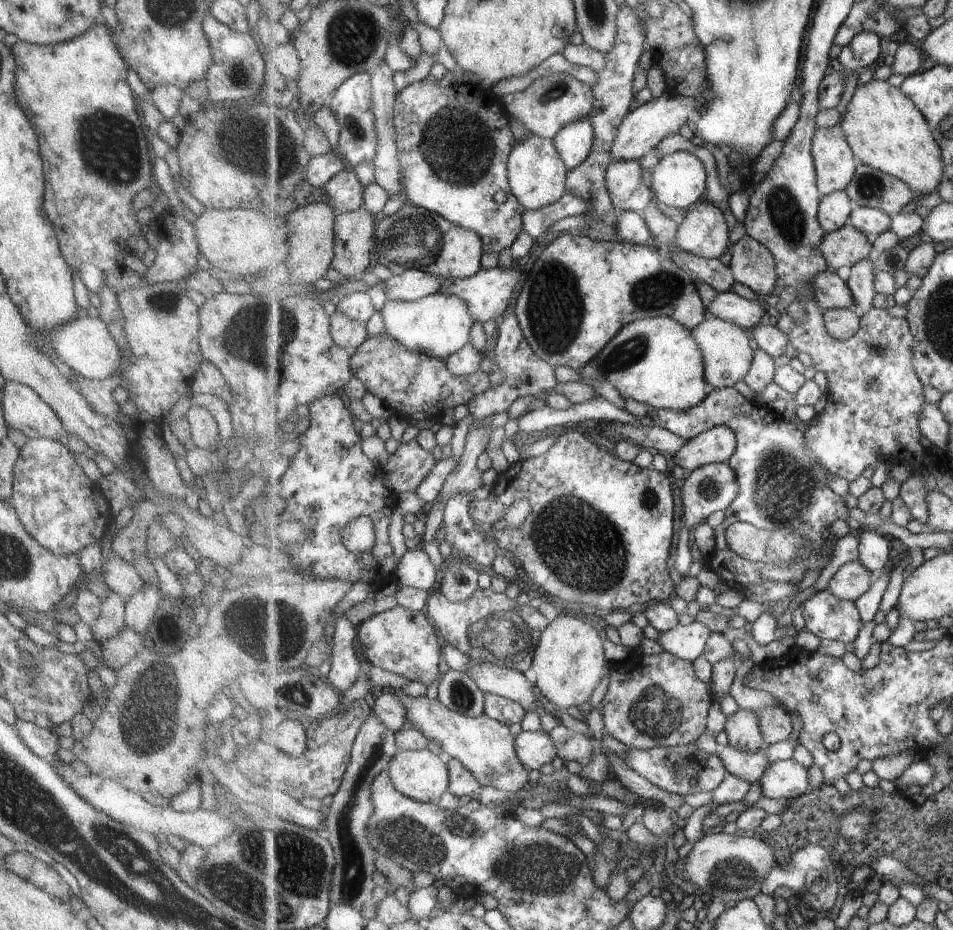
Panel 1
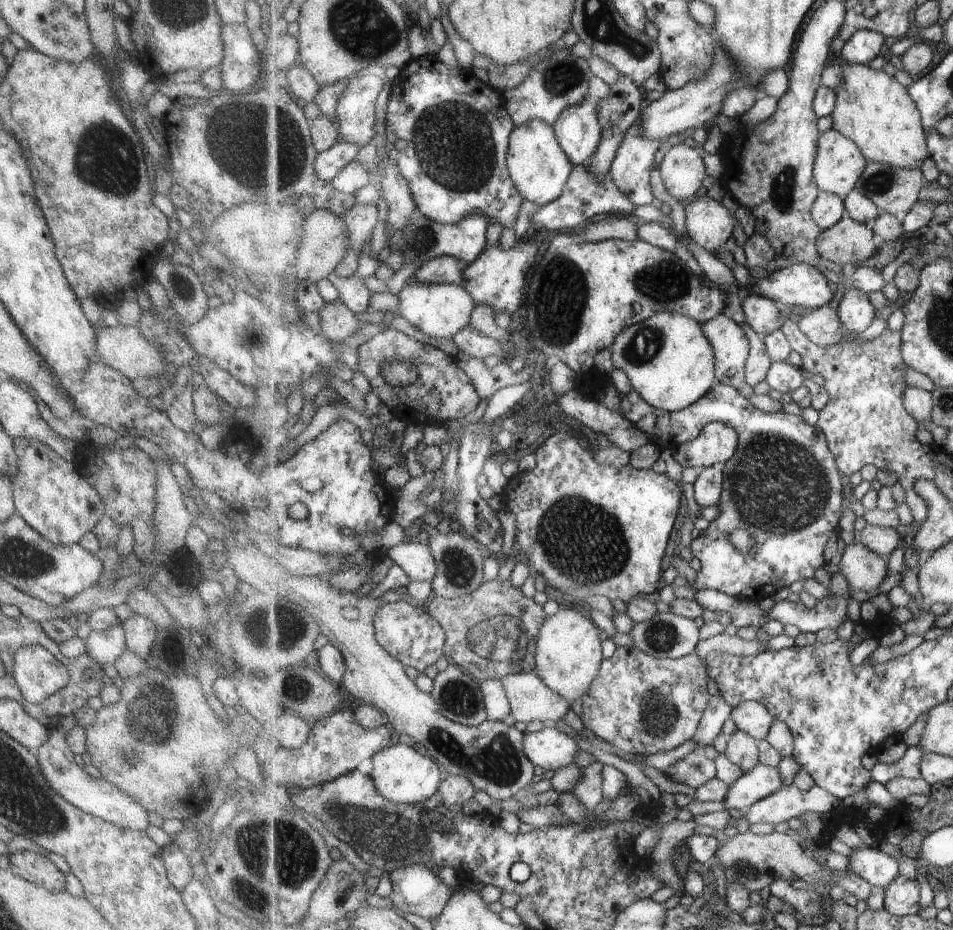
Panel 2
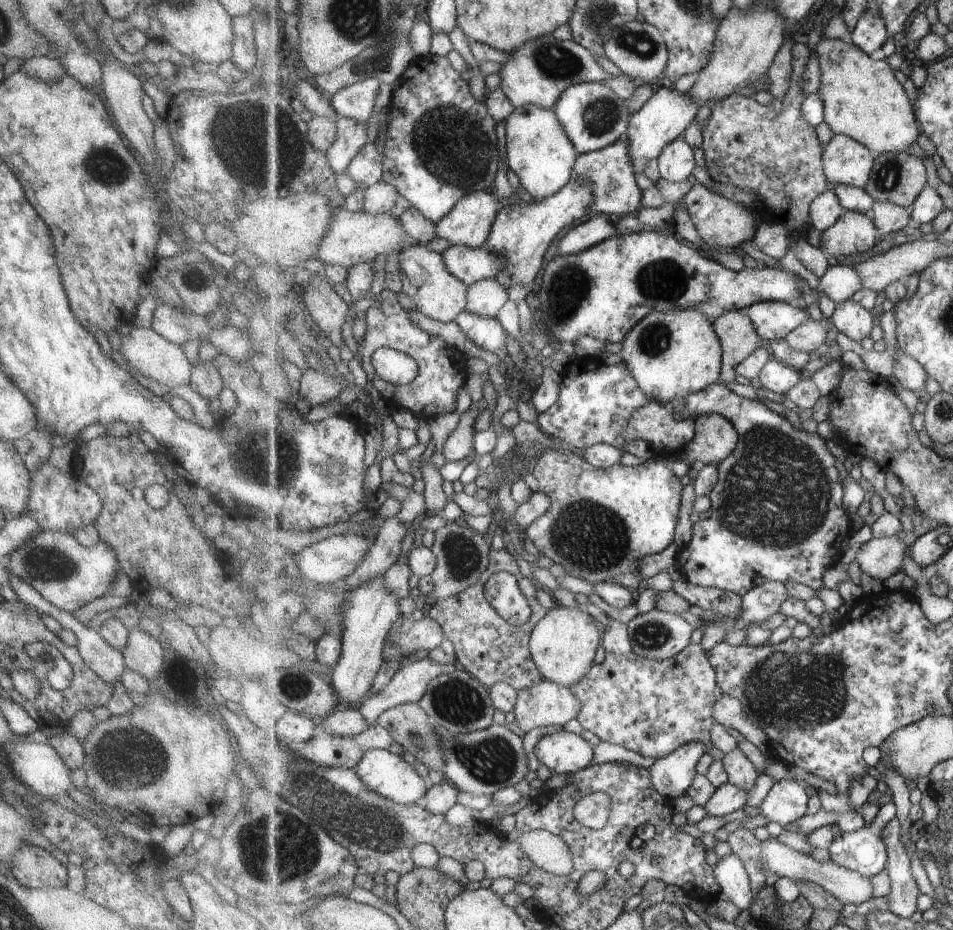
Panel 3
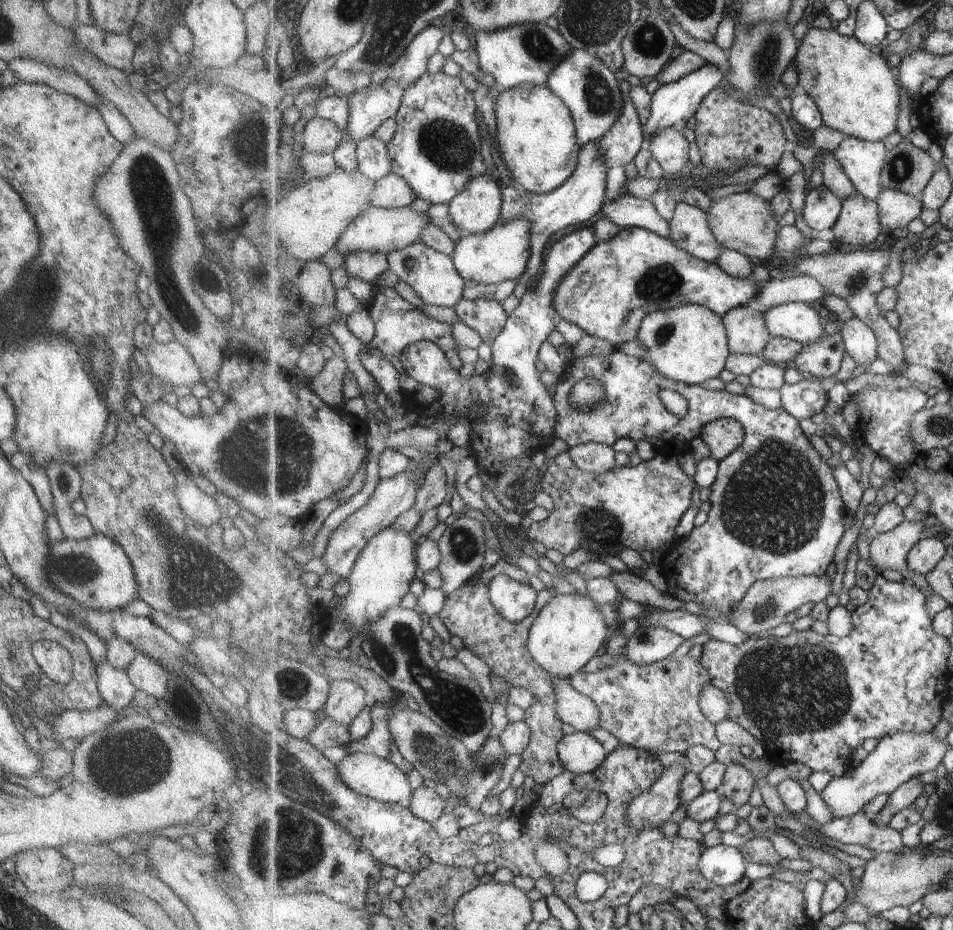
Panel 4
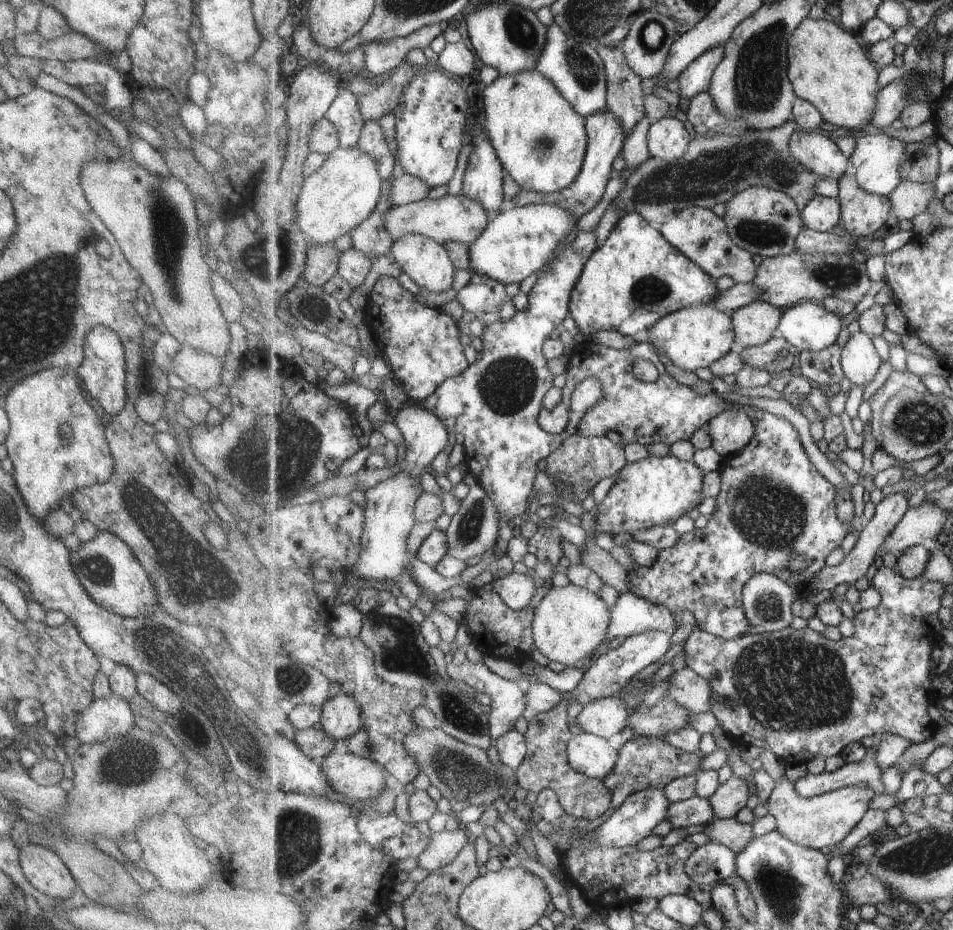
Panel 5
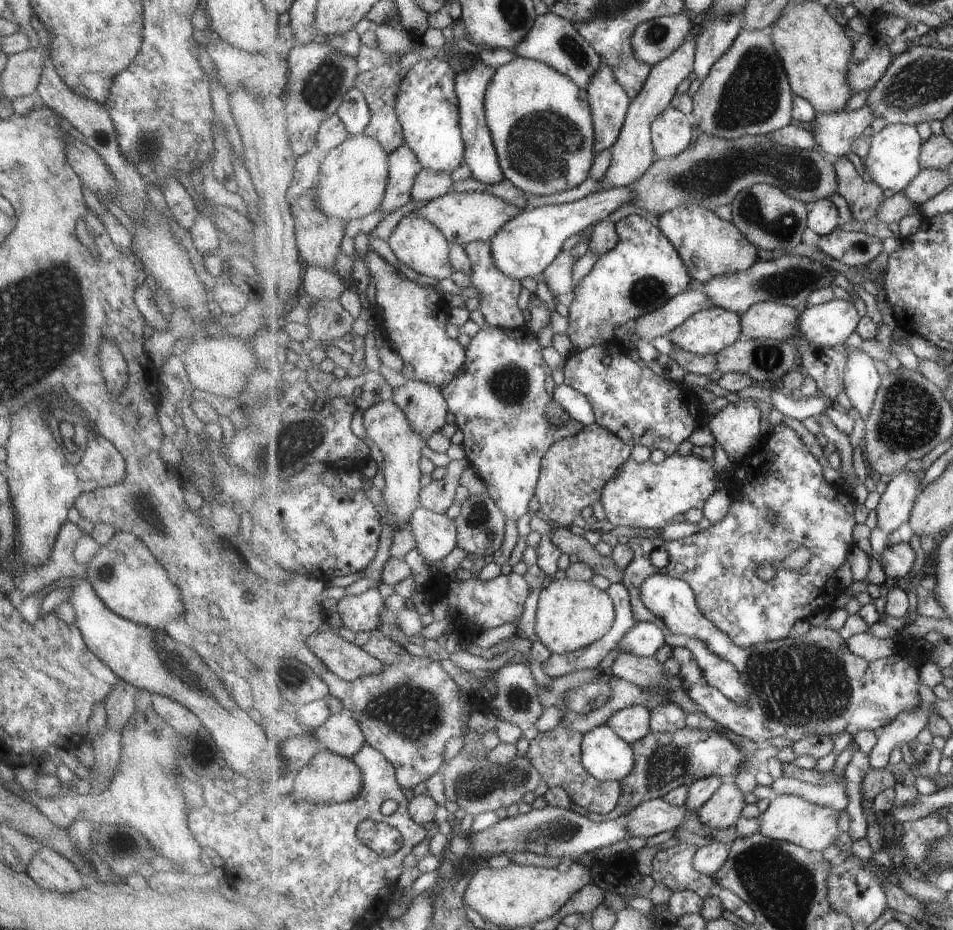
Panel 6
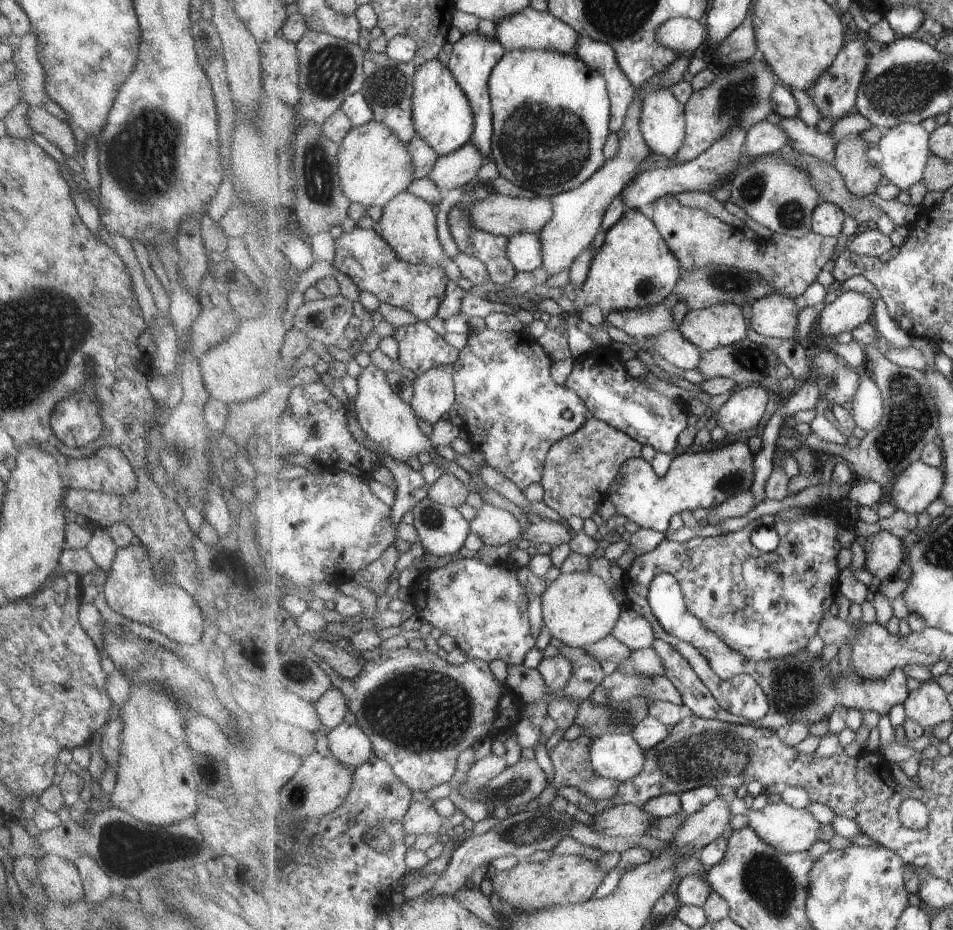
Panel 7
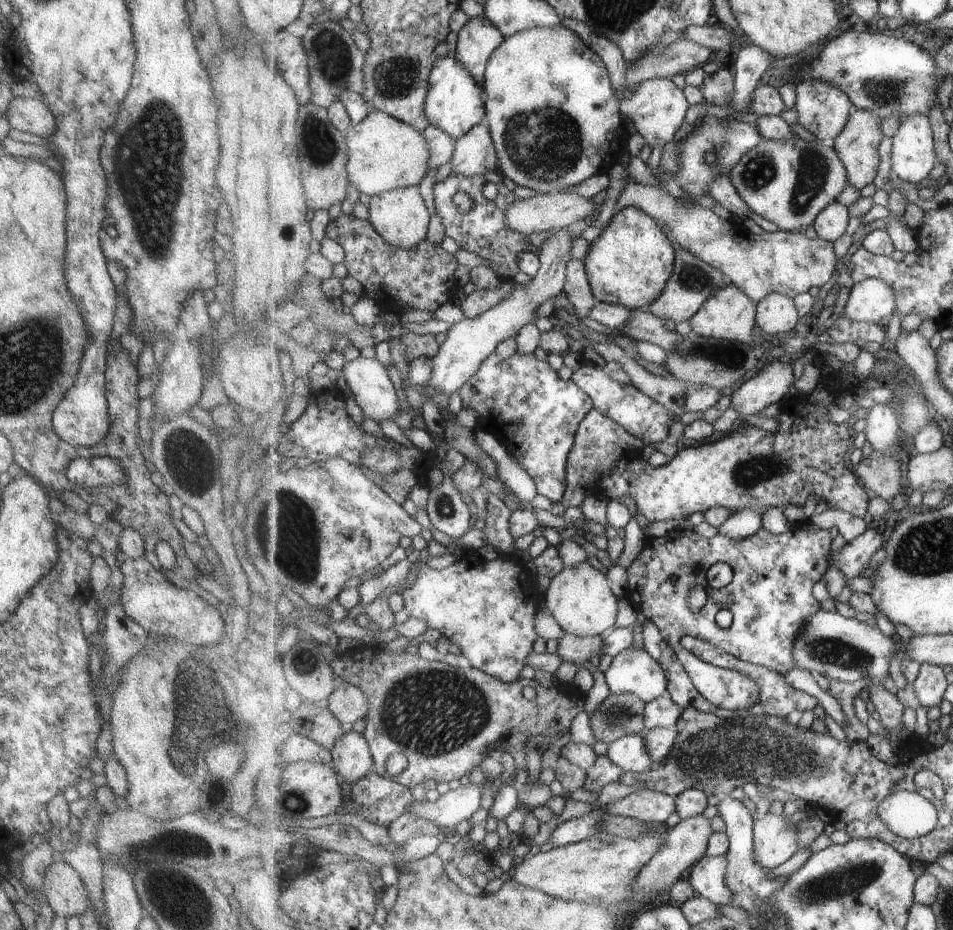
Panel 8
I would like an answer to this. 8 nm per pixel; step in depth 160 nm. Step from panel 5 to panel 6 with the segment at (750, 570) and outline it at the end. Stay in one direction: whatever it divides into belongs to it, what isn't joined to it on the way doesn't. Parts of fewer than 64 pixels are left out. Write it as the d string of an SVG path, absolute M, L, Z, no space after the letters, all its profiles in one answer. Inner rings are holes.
M783 423L777 424L777 426L775 426L767 436L765 436L765 439L759 447L756 448L750 455L745 456L745 459L735 462L733 470L734 476L732 487L734 489L734 496L729 514L727 514L721 522L713 523L709 529L703 530L702 532L697 532L697 534L693 534L693 536L687 536L686 538L681 538L679 540L663 540L663 538L630 538L627 546L633 548L635 558L633 562L631 562L631 564L624 569L623 584L625 588L629 590L629 603L631 604L631 608L633 608L633 616L637 618L637 621L651 622L651 624L659 626L659 628L663 630L665 644L668 644L674 648L682 647L687 648L687 650L691 650L691 654L697 658L697 664L699 664L702 675L707 682L709 682L713 688L717 688L717 690L723 692L727 698L731 698L733 702L737 702L739 706L747 706L747 702L749 702L750 698L750 690L747 690L747 686L745 686L745 682L743 682L743 678L741 678L741 674L739 674L739 670L737 670L734 664L731 664L731 662L728 662L725 658L721 658L721 656L711 652L703 640L693 638L693 636L687 636L687 634L675 634L675 632L671 632L660 617L653 615L653 612L647 609L647 606L644 604L644 598L640 595L641 588L644 587L644 584L649 577L660 573L669 574L669 576L673 576L673 578L685 580L685 582L693 588L693 592L696 593L697 605L701 610L701 613L705 617L708 617L709 620L717 626L717 629L720 629L722 632L725 632L727 636L731 637L734 644L737 644L737 646L741 646L742 648L753 647L755 644L769 642L769 640L775 641L785 639L787 636L794 635L793 626L795 626L797 622L804 620L807 621L808 618L811 618L811 616L822 609L831 611L834 601L840 596L841 586L839 580L837 579L837 570L845 564L845 561L847 561L847 556L851 553L853 548L853 530L855 530L855 526L857 526L854 516L856 502L852 498L850 492L841 489L837 485L829 484L829 482L823 478L823 466L821 466L821 462L819 462L819 460L811 454L811 450L807 448L807 444L805 444L805 442L803 442L803 438L799 436L799 432L797 432L797 430L793 430L791 426L785 426ZM801 546L805 546L805 548L809 548L809 550L813 552L813 560L809 562L809 566L807 566L803 572L795 572L795 570L778 568L775 572L775 576L773 576L773 578L768 582L763 582L763 580L757 576L757 565L759 563L762 563L763 561L769 561L770 563L779 561L782 562L785 558L787 558L787 556L789 556L789 554L791 554L791 552L795 552L795 550L797 550L797 548L801 548ZM659 548L663 548L667 554L669 554L669 564L667 564L664 569L659 569L653 566L653 564L651 564L651 558L649 558L650 554Z

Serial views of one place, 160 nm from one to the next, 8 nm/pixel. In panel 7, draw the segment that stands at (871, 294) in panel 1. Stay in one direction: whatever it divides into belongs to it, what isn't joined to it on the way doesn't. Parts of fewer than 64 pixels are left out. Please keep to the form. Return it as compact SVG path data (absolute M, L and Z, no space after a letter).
M869 375L861 378L862 383L853 400L851 413L857 427L868 433L884 416L884 400L881 388Z

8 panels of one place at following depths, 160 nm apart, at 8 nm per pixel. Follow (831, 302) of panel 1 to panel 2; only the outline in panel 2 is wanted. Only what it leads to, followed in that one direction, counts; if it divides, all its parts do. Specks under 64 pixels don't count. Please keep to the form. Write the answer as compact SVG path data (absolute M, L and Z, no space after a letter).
M794 263L778 268L766 278L757 280L752 294L771 298L782 307L802 305L813 310L827 306L828 302L835 296L831 286L829 286L829 280L823 276L823 272L819 272L817 267L806 263Z

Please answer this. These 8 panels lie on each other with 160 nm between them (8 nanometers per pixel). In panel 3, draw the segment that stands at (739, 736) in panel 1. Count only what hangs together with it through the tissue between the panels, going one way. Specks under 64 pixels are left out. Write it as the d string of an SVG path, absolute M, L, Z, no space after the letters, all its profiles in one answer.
M737 747L726 754L722 762L725 764L730 784L735 784L743 790L753 790L760 772L753 764L753 760L743 754L743 750Z

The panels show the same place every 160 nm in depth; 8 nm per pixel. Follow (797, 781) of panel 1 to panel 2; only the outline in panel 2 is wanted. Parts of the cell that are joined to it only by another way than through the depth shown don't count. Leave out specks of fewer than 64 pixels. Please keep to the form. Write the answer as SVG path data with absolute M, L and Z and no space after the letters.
M757 764L751 772L745 773L731 785L724 800L725 809L737 809L746 814L759 800L773 795L773 792L779 792L779 788L783 786L787 785L783 784L777 766Z

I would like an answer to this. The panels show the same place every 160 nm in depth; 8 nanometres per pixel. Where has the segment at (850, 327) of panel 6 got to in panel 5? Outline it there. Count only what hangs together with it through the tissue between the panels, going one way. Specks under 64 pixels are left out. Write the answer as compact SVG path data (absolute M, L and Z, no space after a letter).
M805 301L784 311L780 331L799 351L820 351L835 345L843 330L843 317L822 303Z

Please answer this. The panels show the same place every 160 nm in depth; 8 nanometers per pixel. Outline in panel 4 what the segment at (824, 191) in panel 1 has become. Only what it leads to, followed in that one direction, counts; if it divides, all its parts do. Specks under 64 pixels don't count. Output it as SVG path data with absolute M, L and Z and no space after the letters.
M848 137L834 153L840 158L858 192L876 201L885 189L882 183L882 172L888 155L885 142Z

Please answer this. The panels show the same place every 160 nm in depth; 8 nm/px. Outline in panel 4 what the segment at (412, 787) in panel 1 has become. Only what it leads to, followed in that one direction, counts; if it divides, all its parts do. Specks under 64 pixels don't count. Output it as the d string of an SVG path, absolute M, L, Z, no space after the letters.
M349 753L337 765L343 782L361 796L385 803L397 803L403 798L411 798L413 788L409 784L407 773L393 761L369 753Z

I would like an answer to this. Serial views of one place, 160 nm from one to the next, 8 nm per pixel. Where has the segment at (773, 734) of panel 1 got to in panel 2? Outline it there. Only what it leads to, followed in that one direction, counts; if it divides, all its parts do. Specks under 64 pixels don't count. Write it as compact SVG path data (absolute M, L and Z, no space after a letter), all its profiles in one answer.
M749 701L733 709L731 719L734 721L736 729L747 732L755 740L766 740L773 722L775 714L763 704Z

